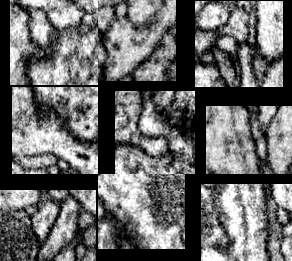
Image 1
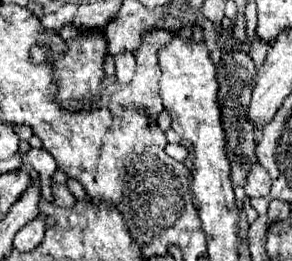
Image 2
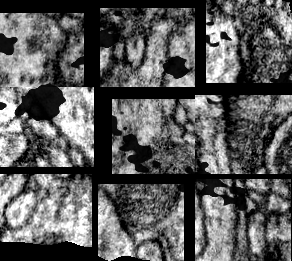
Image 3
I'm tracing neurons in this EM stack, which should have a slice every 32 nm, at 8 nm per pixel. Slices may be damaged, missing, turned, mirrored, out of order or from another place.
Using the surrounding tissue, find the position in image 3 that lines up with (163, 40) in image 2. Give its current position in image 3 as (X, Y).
(179, 31)

